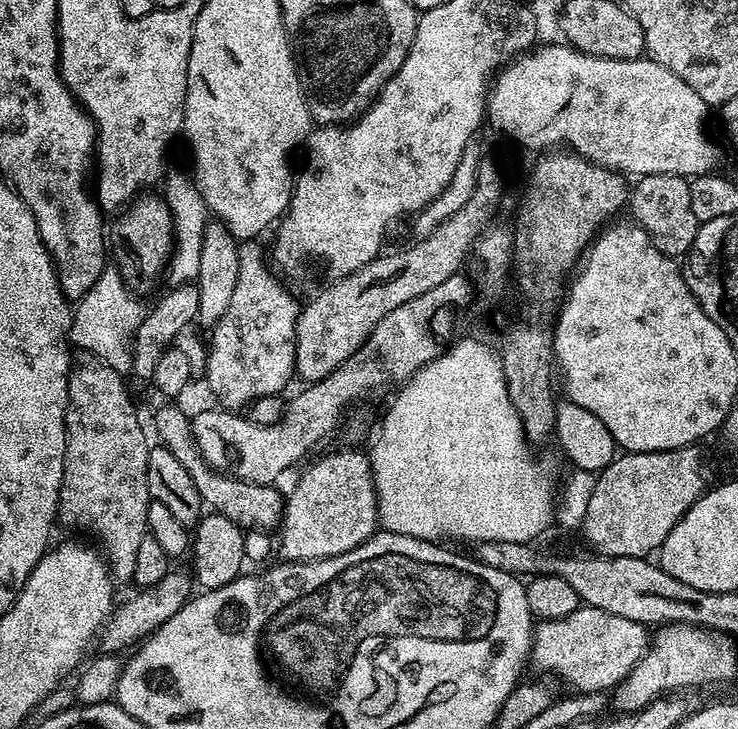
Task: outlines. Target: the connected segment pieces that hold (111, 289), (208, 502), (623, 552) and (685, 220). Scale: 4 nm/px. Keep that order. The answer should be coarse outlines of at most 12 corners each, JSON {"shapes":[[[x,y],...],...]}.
{"shapes":[[[115,267],[75,301],[70,340],[118,373],[146,304]],[[156,412],[159,443],[186,466],[205,509],[245,530],[276,530],[279,487],[215,471],[189,413]],[[699,447],[624,452],[594,479],[584,540],[651,557],[709,487]],[[641,176],[631,219],[662,254],[683,257],[696,237],[690,186]]]}

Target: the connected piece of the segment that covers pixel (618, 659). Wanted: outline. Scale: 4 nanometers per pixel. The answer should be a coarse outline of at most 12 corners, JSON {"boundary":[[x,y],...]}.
{"boundary":[[581,606],[541,620],[531,667],[573,693],[615,689],[645,625]]}

